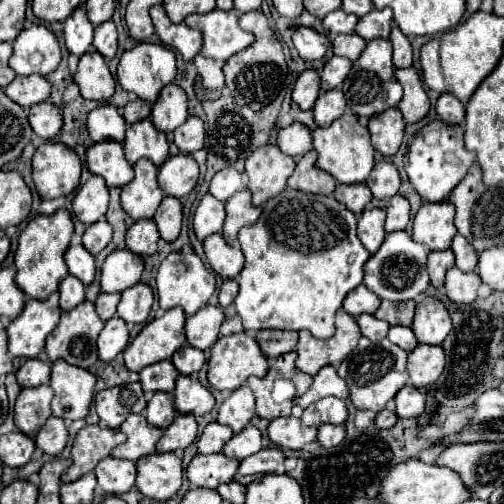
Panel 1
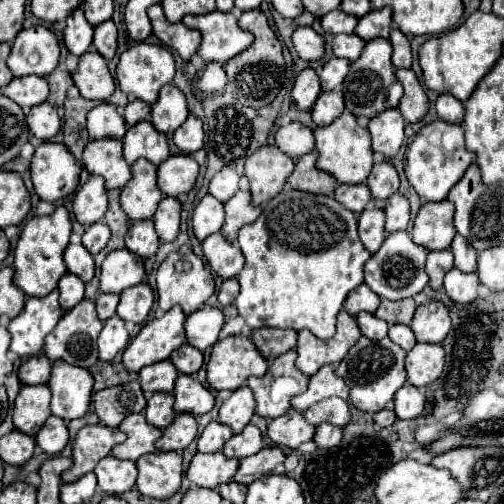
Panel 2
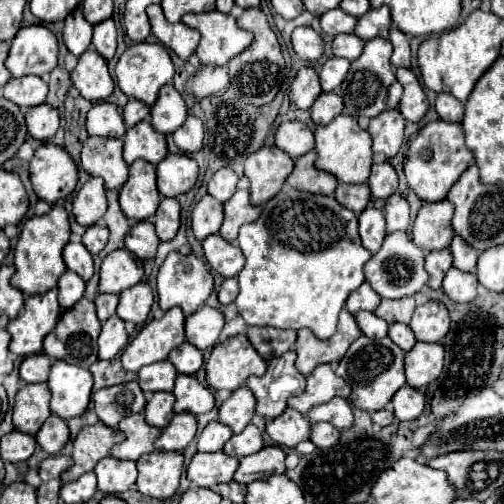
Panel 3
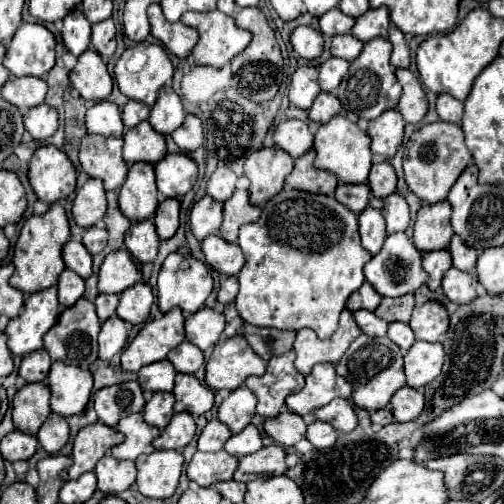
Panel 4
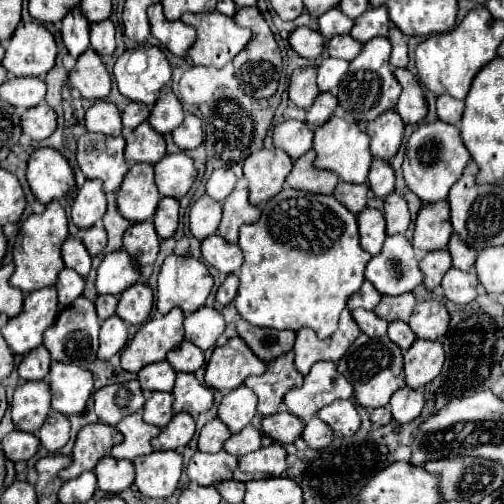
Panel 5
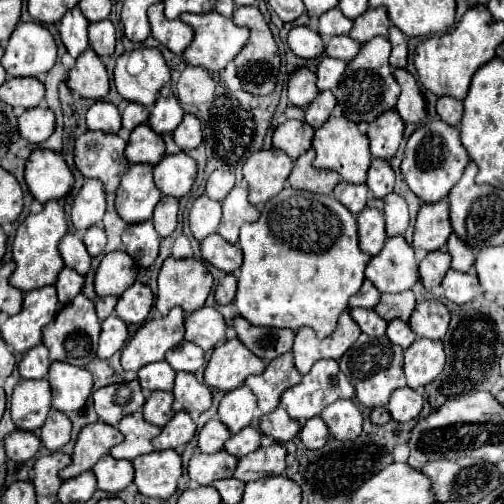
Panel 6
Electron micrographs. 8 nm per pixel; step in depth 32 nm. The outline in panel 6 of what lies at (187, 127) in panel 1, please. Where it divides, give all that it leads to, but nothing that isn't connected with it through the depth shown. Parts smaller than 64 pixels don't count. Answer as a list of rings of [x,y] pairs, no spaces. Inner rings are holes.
[[[186,114],[180,126],[174,130],[174,142],[182,148],[196,148],[202,142],[202,124],[194,114]]]

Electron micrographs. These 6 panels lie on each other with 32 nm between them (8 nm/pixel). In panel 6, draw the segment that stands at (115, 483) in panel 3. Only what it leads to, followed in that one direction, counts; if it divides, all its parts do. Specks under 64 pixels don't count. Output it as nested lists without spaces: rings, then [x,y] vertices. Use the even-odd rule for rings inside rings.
[[[102,456],[92,472],[98,478],[98,488],[108,494],[116,494],[134,482],[134,466],[130,460]]]

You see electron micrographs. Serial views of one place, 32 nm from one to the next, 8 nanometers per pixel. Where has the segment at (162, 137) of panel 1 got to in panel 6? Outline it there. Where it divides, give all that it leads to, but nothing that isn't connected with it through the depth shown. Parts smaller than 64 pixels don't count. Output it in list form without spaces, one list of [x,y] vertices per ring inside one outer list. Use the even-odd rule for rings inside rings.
[[[140,124],[132,130],[126,146],[126,158],[130,164],[146,162],[146,164],[158,164],[160,158],[164,158],[166,146],[160,134],[156,134],[148,124]]]

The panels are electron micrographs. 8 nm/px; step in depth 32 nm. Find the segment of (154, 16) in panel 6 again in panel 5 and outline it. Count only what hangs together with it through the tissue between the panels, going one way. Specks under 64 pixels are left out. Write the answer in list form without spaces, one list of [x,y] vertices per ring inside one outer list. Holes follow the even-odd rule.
[[[152,4],[148,8],[148,20],[152,26],[152,36],[158,38],[172,54],[180,58],[184,58],[196,42],[196,30],[180,20],[168,22],[162,14],[162,4]]]

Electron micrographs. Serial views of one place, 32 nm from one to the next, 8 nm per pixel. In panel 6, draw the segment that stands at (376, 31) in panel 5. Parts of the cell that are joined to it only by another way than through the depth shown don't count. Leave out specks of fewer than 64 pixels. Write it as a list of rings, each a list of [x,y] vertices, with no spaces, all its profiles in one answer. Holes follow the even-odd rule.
[[[368,8],[362,16],[358,16],[354,20],[354,28],[350,30],[350,36],[356,42],[366,44],[368,40],[372,40],[376,36],[386,38],[388,28],[390,28],[390,20],[388,20],[386,8]]]

